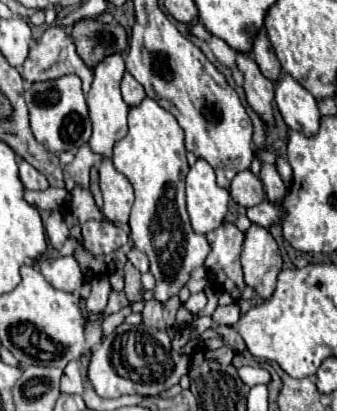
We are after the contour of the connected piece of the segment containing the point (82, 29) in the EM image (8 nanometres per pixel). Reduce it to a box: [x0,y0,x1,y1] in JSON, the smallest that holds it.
[71,19,127,69]

